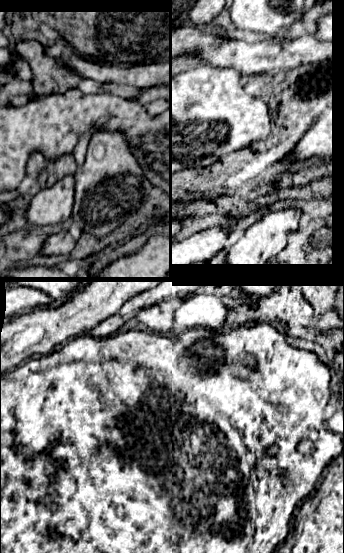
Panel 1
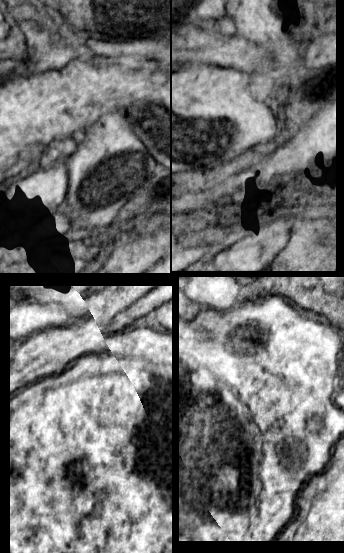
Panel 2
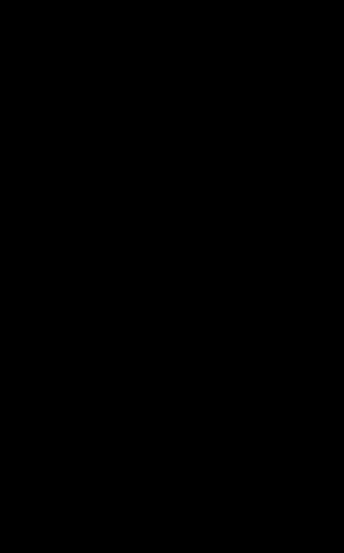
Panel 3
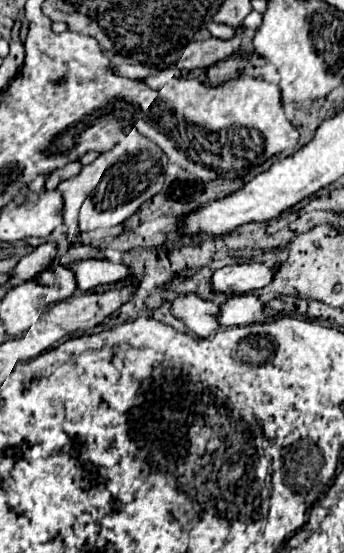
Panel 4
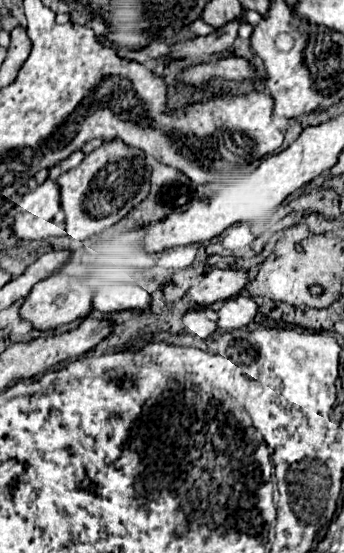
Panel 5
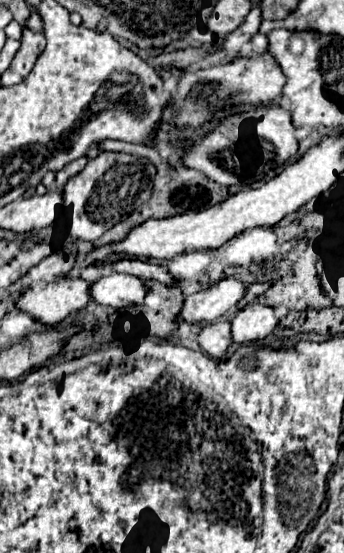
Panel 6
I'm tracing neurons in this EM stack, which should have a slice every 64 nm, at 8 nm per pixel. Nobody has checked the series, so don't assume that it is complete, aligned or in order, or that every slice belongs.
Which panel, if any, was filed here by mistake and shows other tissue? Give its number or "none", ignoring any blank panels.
none

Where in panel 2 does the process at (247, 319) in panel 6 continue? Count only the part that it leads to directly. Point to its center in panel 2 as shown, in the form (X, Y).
(214, 289)

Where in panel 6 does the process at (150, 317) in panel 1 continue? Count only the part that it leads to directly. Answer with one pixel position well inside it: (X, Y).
(215, 340)

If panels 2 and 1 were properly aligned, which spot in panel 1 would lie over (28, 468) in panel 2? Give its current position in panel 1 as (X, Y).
(11, 451)

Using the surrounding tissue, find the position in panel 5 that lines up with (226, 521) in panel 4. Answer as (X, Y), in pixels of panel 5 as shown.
(228, 541)

